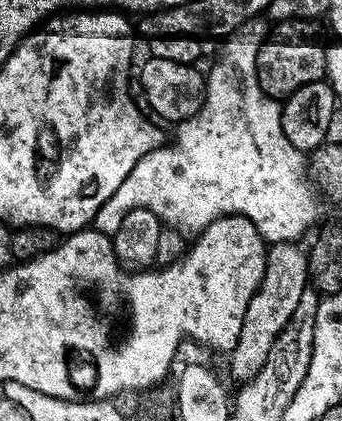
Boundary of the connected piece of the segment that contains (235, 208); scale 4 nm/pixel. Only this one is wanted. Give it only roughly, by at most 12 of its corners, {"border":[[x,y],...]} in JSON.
{"border":[[266,38],[222,42],[197,114],[95,213],[186,237],[224,215],[266,244],[317,219],[306,156],[257,81]]}

